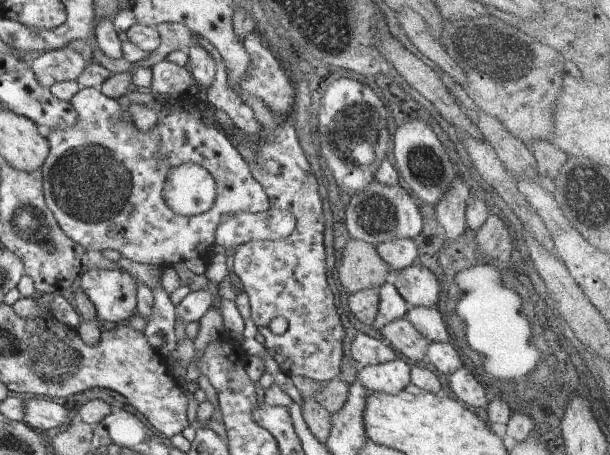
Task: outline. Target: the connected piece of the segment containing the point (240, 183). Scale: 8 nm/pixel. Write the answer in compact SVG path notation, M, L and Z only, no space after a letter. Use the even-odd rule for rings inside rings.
M100 87L84 88L70 102L79 118L70 128L50 130L46 137L49 154L39 175L43 180L43 196L48 209L60 229L73 242L98 251L116 250L125 259L146 266L158 264L163 269L190 258L207 259L215 246L216 228L226 216L244 210L258 213L272 207L264 188L253 178L250 165L216 124L205 124L199 116L176 110L165 116L159 115L158 124L150 132L142 132L133 120L124 120L124 106L104 96ZM186 162L202 166L215 179L217 186L214 205L208 212L197 216L175 214L165 204L164 184L168 180L168 172Z

